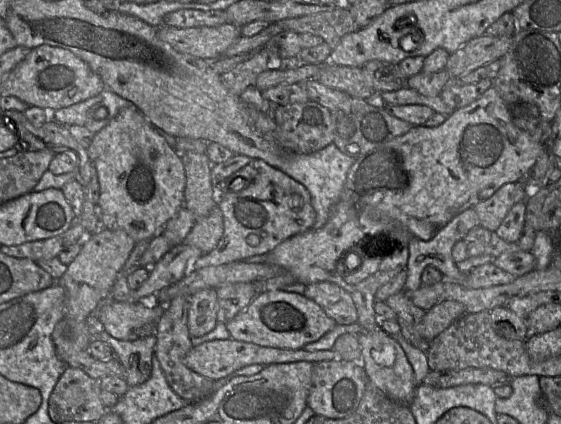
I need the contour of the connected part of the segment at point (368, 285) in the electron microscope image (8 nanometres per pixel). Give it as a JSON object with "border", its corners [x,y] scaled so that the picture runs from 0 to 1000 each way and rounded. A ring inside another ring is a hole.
{"border":[[[875,203],[840,245],[809,259],[786,295],[736,297],[724,316],[704,323],[635,373],[620,403],[606,469],[594,486],[581,528],[567,542],[553,540],[520,557],[481,594],[478,620],[496,630],[501,642],[469,665],[447,665],[455,670],[456,696],[474,686],[504,684],[522,667],[549,672],[578,663],[595,667],[619,686],[636,729],[636,762],[647,774],[647,785],[638,790],[636,800],[643,816],[642,856],[654,882],[654,896],[695,941],[731,955],[745,913],[738,875],[711,809],[699,790],[681,778],[674,762],[674,745],[667,731],[670,686],[724,634],[729,606],[727,575],[734,559],[754,568],[766,566],[804,517],[870,469],[898,434],[936,425],[970,351],[968,337],[952,333],[945,314],[916,295],[898,236],[884,208]],[[672,557],[690,559],[701,568],[704,583],[656,583],[656,564],[660,571],[661,561]],[[638,601],[640,630],[647,623],[649,606],[676,606],[679,623],[654,658],[626,672],[615,665],[611,649],[620,651],[633,637],[611,632],[608,620],[617,620],[619,604]]]}

